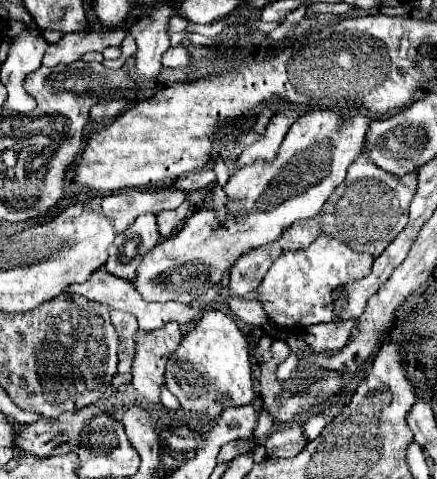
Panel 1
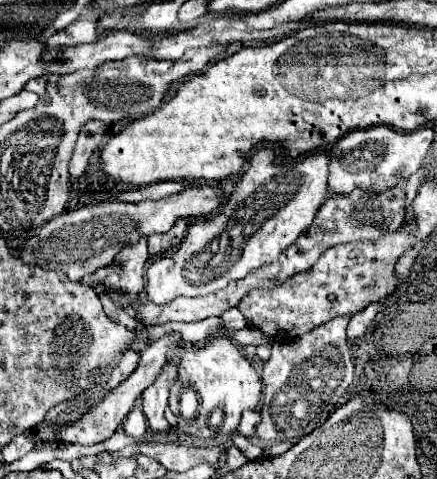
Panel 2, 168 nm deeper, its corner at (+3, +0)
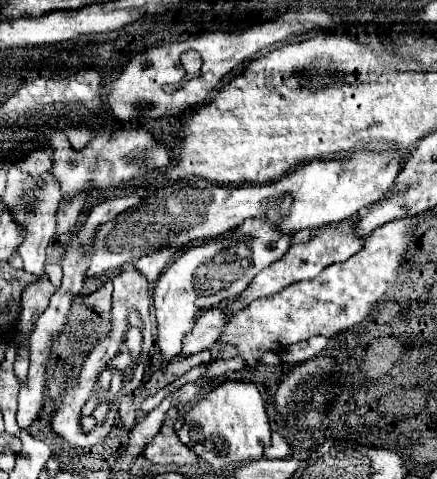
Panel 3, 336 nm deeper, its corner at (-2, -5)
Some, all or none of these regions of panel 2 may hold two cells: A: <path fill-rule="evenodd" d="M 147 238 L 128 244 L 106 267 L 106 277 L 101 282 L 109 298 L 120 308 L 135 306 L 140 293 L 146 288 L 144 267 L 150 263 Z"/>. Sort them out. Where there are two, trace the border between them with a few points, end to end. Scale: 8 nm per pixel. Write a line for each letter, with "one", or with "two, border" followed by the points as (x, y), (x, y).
A: one

